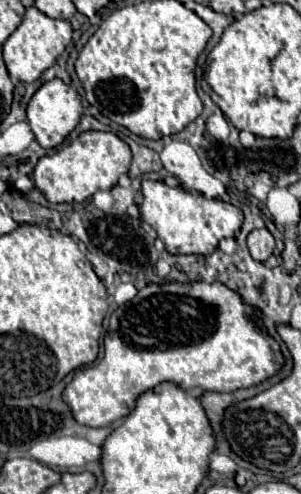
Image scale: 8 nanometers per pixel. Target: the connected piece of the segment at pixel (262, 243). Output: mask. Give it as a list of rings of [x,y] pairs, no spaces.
[[[266,228],[252,230],[248,234],[246,242],[248,242],[248,250],[250,250],[252,258],[258,262],[266,262],[266,258],[272,256],[272,252],[274,252],[274,238]]]

